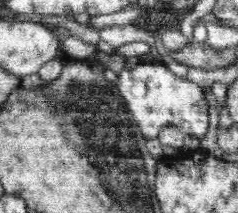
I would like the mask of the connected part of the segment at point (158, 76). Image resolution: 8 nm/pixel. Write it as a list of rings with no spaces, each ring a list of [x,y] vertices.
[[[142,62],[132,69],[124,67],[116,84],[146,141],[156,139],[162,128],[171,125],[178,126],[186,137],[202,138],[208,131],[209,114],[204,89],[187,79],[176,77],[166,66]]]

